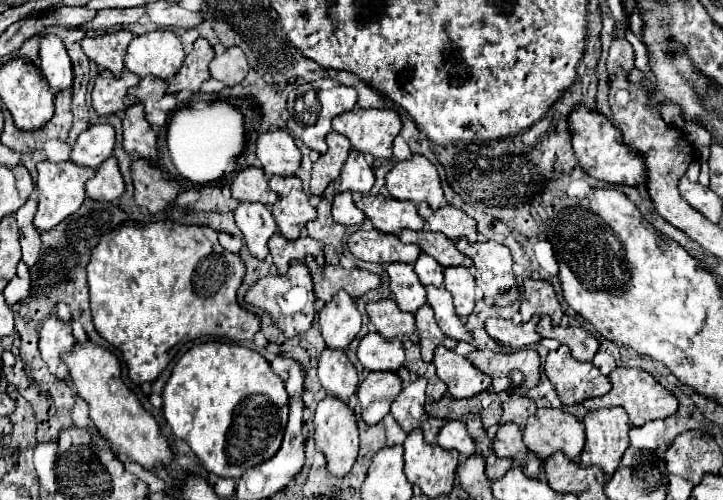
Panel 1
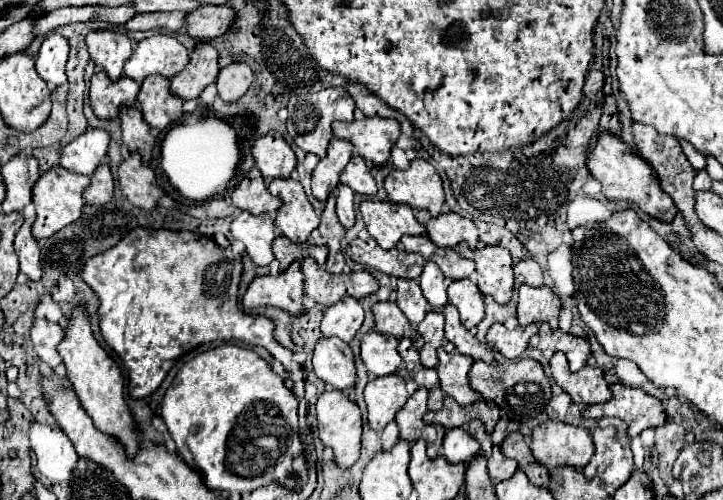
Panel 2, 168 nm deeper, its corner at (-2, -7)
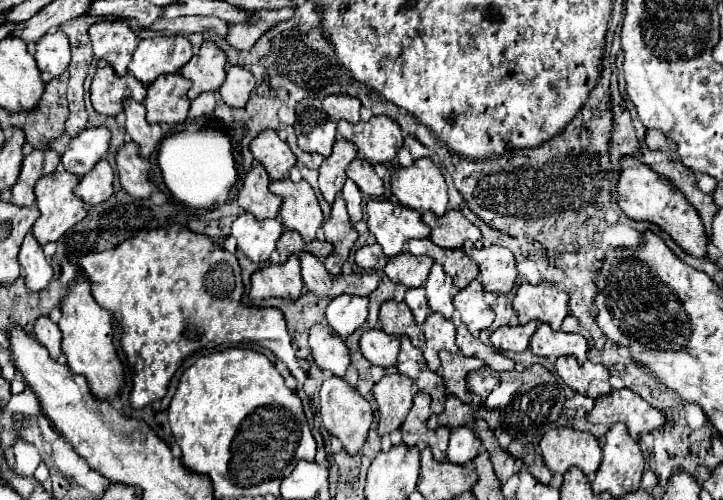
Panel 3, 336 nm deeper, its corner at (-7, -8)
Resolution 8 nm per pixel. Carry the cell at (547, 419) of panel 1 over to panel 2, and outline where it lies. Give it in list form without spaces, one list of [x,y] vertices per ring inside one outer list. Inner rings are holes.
[[[547,419],[533,429],[531,451],[535,459],[547,469],[555,469],[561,465],[583,469],[595,449],[591,433],[587,429]]]

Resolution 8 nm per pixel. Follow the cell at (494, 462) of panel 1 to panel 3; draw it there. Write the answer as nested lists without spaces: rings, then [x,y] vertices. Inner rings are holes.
[[[496,446],[496,448],[490,452],[490,460],[492,460],[492,464],[494,464],[494,472],[496,472],[496,476],[498,476],[500,482],[506,482],[510,476],[514,476],[516,472],[520,472],[522,466],[524,466],[522,460],[512,458],[512,456],[510,456],[504,448],[500,448],[500,446]]]

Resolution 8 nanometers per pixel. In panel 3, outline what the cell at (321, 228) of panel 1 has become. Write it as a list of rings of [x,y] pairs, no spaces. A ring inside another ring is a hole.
[[[338,196],[332,204],[332,214],[330,218],[322,224],[324,236],[330,244],[334,244],[332,254],[324,260],[324,266],[330,274],[338,276],[342,270],[342,264],[346,262],[350,248],[354,246],[354,242],[358,240],[358,232],[354,230],[354,226],[350,224],[348,212],[346,212],[346,204],[344,200]]]

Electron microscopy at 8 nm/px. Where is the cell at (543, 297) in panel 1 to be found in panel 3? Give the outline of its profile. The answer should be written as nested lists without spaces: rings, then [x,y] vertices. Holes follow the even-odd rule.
[[[522,282],[512,300],[512,308],[518,314],[520,324],[540,320],[554,330],[560,330],[562,320],[568,316],[568,294],[556,290],[550,282],[540,282],[536,286]]]

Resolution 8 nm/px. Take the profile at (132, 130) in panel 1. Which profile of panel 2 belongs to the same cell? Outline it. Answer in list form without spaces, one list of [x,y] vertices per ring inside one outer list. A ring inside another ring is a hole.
[[[135,107],[121,109],[121,129],[123,129],[123,143],[131,153],[139,153],[143,163],[151,163],[155,137],[151,135],[151,127],[143,121],[143,113]]]

